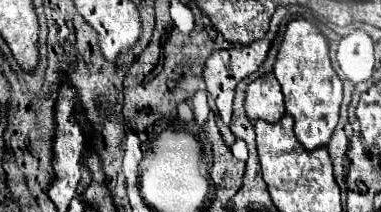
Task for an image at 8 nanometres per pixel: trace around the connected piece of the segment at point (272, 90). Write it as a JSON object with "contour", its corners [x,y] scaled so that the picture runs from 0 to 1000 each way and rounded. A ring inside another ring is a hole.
{"contour":[[[698,344],[651,401],[640,514],[661,571],[735,571],[735,552],[745,542],[745,467],[735,401],[714,344]]]}

